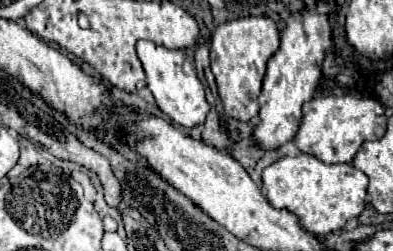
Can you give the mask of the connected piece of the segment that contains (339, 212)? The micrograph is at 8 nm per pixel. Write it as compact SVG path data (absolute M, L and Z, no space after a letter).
M311 154L295 158L283 156L263 172L263 190L269 204L277 210L289 210L299 218L303 230L311 234L329 234L341 230L349 218L355 218L365 208L367 176L353 164L325 164Z

